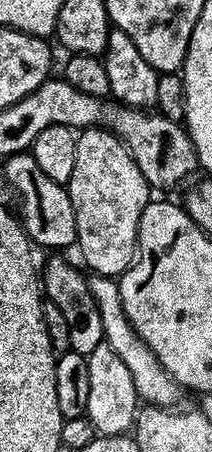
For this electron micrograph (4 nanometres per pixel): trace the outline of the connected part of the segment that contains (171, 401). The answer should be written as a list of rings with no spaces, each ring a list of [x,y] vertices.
[[[92,274],[88,276],[88,285],[94,306],[98,306],[98,318],[102,318],[104,343],[110,346],[110,350],[114,350],[114,354],[118,354],[118,358],[122,358],[126,370],[130,370],[137,397],[145,405],[154,408],[176,408],[181,403],[179,400],[186,396],[185,389],[164,369],[162,362],[158,362],[154,350],[150,350],[150,346],[138,338],[134,326],[130,326],[130,318],[126,318],[126,306],[122,306],[119,283],[113,277]]]

